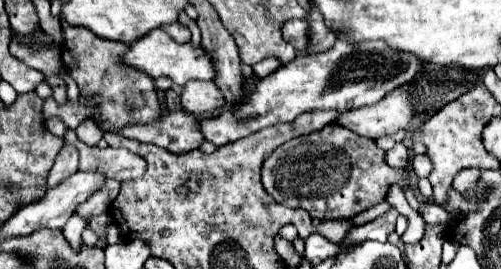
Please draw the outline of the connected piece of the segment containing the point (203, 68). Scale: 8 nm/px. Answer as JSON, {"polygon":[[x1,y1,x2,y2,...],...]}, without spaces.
{"polygon":[[151,30,143,38,131,42,129,50,123,54,123,64,149,74,151,78,169,78,173,84,183,86,189,80,213,80,215,72,211,66,211,58,203,52,203,48,193,48,191,44,177,44,163,30]]}

